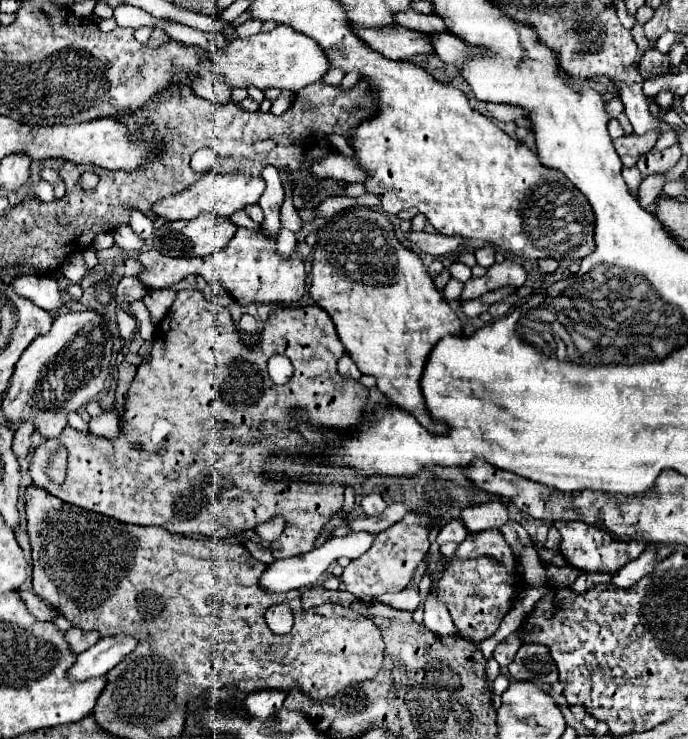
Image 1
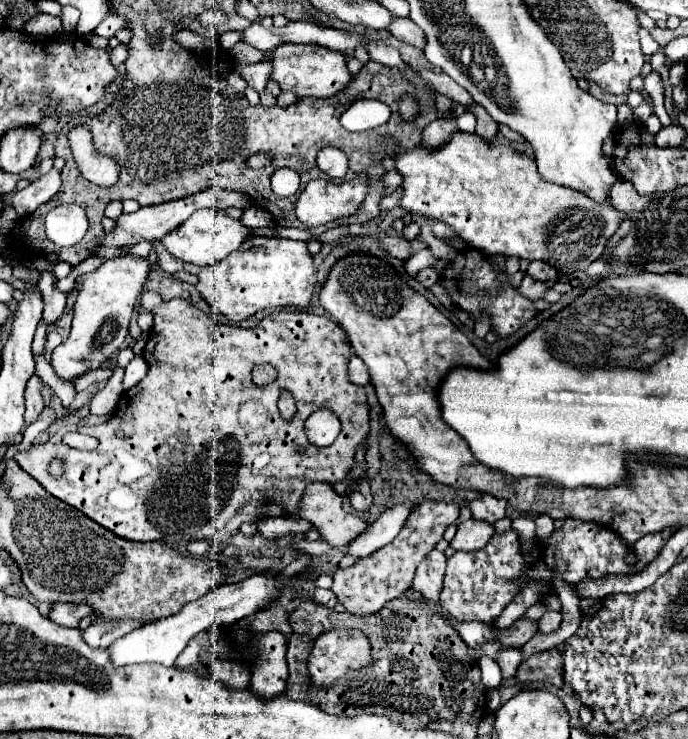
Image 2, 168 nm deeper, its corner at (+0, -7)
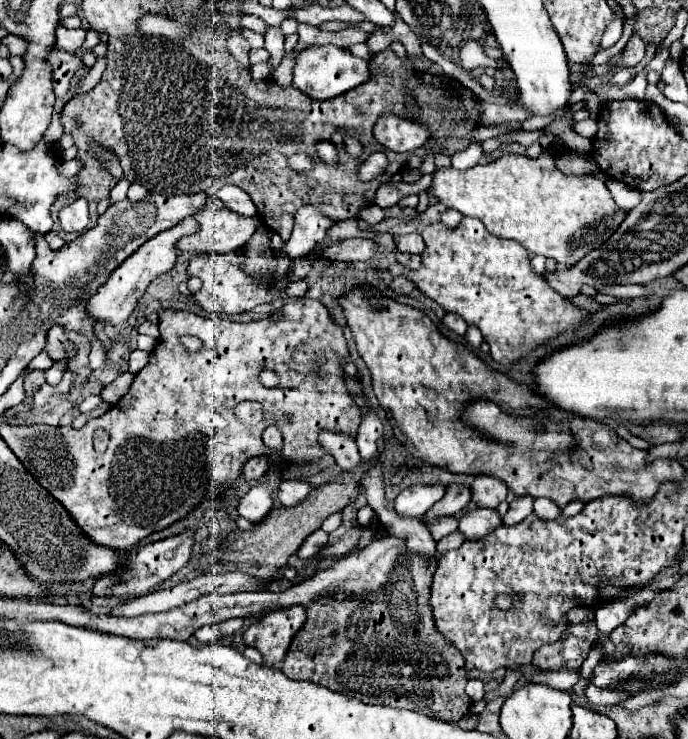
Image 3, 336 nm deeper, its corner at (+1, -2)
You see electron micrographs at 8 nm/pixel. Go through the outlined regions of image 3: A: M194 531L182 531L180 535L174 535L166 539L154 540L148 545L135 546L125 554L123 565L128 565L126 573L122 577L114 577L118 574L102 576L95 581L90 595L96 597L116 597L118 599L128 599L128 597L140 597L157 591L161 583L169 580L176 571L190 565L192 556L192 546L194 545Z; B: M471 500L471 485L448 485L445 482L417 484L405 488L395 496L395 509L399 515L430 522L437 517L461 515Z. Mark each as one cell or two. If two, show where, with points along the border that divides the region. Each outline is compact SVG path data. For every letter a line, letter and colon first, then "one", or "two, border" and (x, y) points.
A: one
B: two, border (448, 485), (443, 495), (423, 515), (423, 518)

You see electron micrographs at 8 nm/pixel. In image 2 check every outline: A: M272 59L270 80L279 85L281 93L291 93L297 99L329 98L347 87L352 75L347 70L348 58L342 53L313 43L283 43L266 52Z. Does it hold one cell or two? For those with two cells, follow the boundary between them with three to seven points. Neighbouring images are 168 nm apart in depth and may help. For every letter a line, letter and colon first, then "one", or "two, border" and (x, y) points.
A: one

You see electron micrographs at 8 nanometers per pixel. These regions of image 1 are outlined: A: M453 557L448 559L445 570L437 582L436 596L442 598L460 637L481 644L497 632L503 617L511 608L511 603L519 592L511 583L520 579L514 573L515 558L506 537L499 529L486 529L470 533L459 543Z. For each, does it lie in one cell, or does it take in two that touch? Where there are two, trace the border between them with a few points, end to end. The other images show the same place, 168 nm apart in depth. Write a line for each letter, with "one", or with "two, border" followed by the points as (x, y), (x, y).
A: two, border (448, 561), (490, 556), (500, 562), (509, 572), (513, 572)

